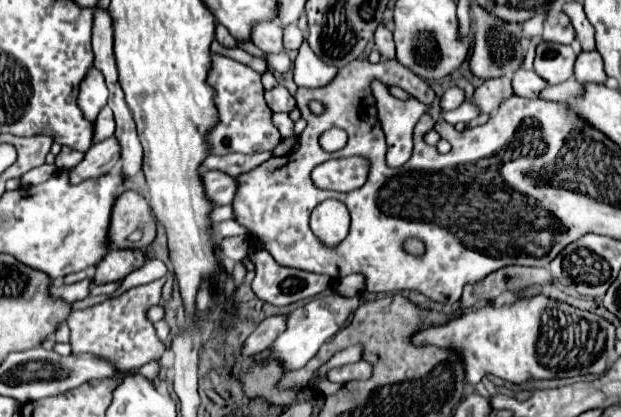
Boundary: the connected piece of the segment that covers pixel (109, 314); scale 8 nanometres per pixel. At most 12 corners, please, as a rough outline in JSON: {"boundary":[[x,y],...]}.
{"boundary":[[165,278],[71,312],[71,354],[119,370],[159,360],[165,344],[145,320]]}

